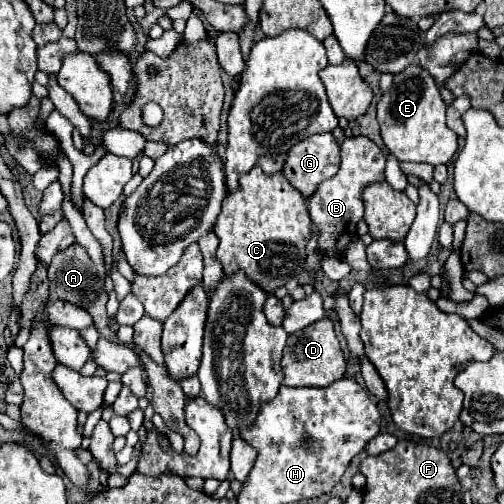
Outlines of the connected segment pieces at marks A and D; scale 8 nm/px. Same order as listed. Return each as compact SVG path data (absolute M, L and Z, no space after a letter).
M78 243L70 245L68 249L56 253L46 269L46 279L48 279L48 289L50 289L50 295L52 297L58 297L58 299L64 299L72 305L78 305L82 309L86 309L98 329L98 333L106 339L110 339L112 343L118 343L118 337L116 333L108 327L108 313L106 313L106 301L108 301L108 291L104 287L104 281L98 277L98 271L96 271L96 265L92 263L92 259L88 257L86 249Z
M328 317L288 337L288 343L282 351L282 371L284 371L282 385L286 387L326 387L344 377L346 371L344 353L336 339L334 325Z

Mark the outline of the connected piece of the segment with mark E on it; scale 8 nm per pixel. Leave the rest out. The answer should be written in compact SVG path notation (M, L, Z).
M412 63L398 75L394 75L392 87L382 95L378 101L378 123L380 123L380 135L384 145L390 149L390 155L394 155L398 161L414 161L414 163L430 163L440 165L448 163L456 149L458 149L458 135L446 127L446 103L440 97L440 91L428 71L422 71L418 63Z

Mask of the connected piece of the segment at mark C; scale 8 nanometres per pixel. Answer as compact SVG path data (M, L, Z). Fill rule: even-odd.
M254 167L238 177L238 189L222 201L222 213L212 229L220 241L216 259L222 263L226 275L244 271L262 291L274 293L302 271L310 225L306 199L290 187L286 177L282 173L266 175L260 167Z

